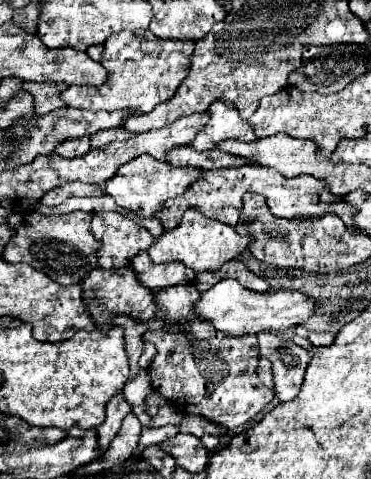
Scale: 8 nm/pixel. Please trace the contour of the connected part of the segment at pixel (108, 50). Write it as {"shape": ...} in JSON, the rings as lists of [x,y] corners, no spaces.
{"shape":[[[145,30],[139,34],[119,32],[107,38],[103,44],[101,64],[105,66],[109,78],[101,86],[69,86],[61,92],[67,106],[85,110],[131,110],[131,112],[151,112],[157,104],[169,100],[179,84],[189,74],[189,58],[193,52],[193,42],[181,44],[179,40],[161,40],[153,32]]]}

